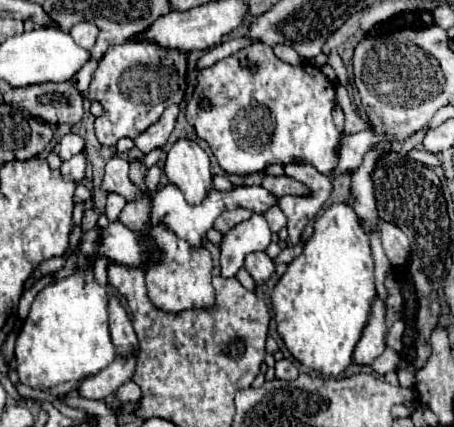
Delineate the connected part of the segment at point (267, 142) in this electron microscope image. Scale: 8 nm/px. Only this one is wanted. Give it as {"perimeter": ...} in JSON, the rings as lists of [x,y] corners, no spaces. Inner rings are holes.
{"perimeter":[[[254,43],[198,73],[198,87],[186,105],[186,119],[196,129],[196,135],[210,145],[218,165],[230,175],[252,175],[272,163],[288,165],[290,161],[330,173],[340,159],[340,131],[332,121],[334,107],[334,83],[326,75],[322,77],[310,63],[296,67],[282,63],[272,53],[272,47]],[[244,57],[258,61],[254,73],[236,65]],[[250,93],[252,99],[248,99]],[[202,99],[210,103],[208,109],[200,107]],[[256,115],[258,121],[252,123]],[[264,117],[272,123],[272,131],[264,127]]]}

